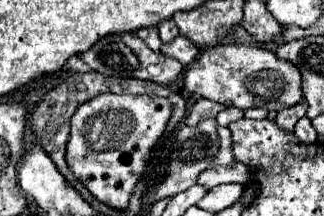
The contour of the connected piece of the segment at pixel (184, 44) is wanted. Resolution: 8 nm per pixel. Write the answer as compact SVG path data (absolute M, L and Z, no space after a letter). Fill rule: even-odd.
M178 35L172 42L172 45L164 45L164 47L162 47L162 53L164 53L166 57L174 57L174 59L180 61L184 67L188 67L188 65L198 57L200 51L198 51L188 39L184 39L182 35Z

